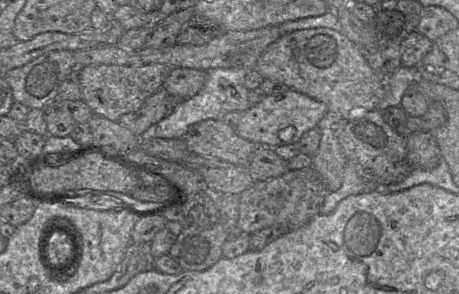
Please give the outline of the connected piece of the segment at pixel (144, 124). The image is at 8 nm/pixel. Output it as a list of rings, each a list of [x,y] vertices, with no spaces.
[[[162,87],[136,111],[121,116],[118,122],[140,137],[150,126],[170,115],[182,101],[182,98],[170,94]]]

